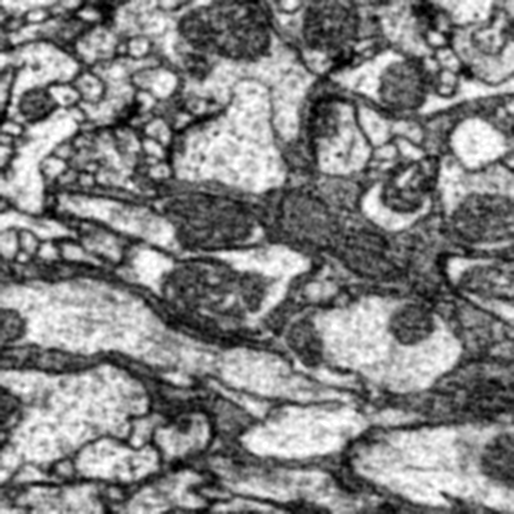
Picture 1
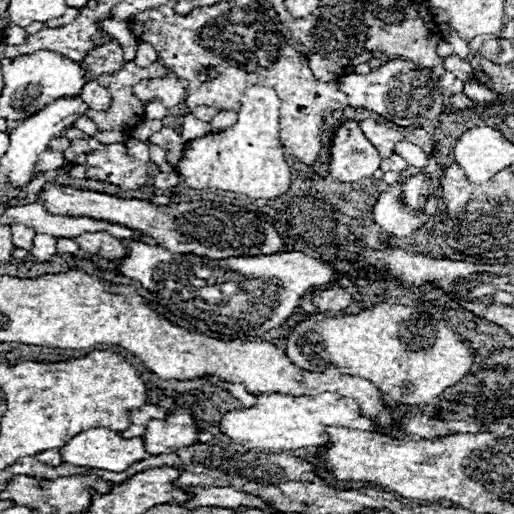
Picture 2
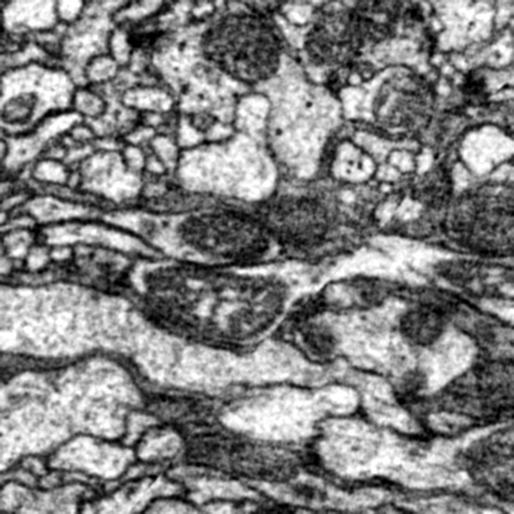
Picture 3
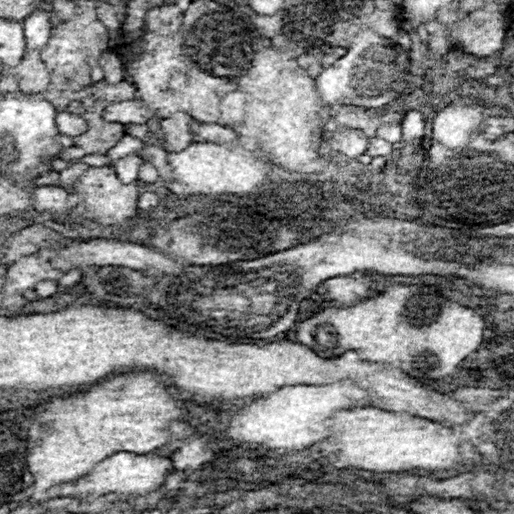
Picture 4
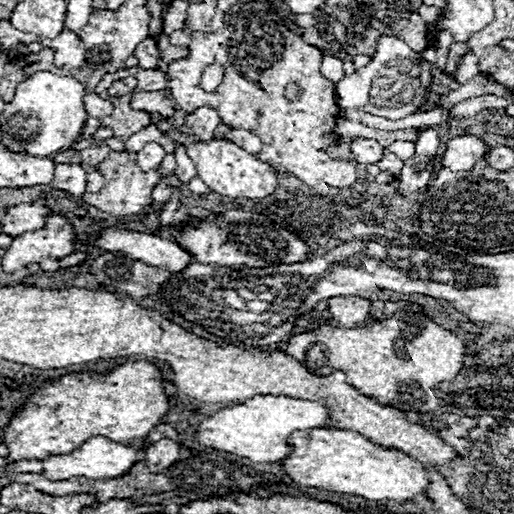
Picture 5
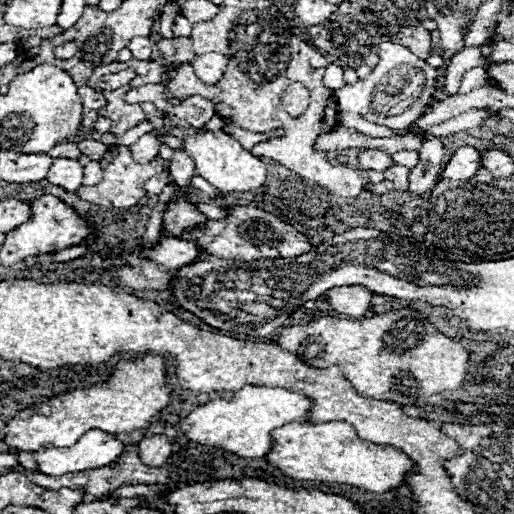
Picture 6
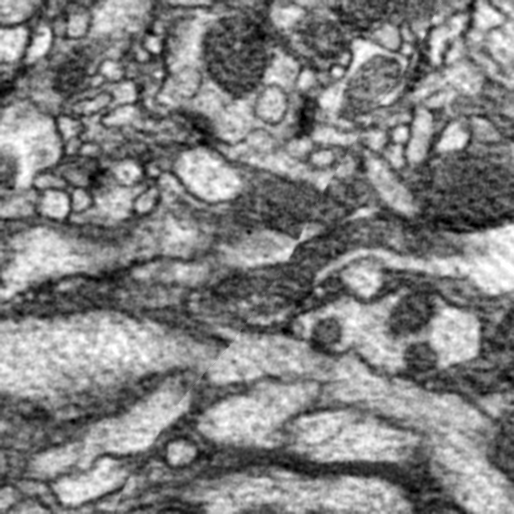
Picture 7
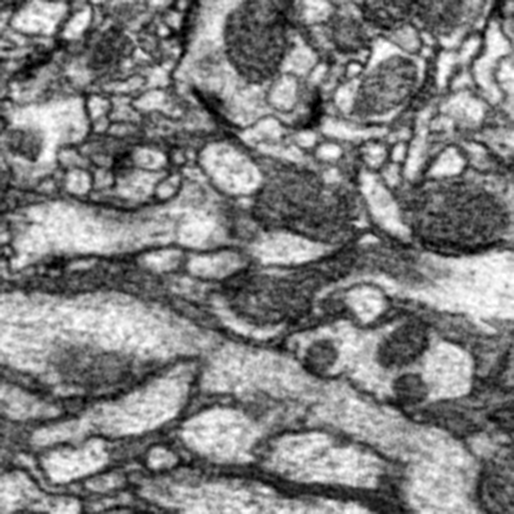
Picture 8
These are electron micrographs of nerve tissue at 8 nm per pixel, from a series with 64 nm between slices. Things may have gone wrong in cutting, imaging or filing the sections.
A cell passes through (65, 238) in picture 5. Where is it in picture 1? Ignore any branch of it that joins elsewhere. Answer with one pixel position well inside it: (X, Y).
(30, 242)

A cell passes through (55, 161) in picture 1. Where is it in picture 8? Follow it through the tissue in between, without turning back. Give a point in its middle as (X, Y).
(78, 183)

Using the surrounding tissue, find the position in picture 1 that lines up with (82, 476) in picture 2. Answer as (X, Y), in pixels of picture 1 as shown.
(90, 484)

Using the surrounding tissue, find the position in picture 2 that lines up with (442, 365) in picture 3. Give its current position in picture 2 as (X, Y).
(436, 372)

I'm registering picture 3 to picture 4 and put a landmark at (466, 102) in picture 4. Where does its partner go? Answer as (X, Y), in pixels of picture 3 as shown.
(494, 130)

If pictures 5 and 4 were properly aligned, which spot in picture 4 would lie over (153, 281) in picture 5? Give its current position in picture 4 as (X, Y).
(152, 290)

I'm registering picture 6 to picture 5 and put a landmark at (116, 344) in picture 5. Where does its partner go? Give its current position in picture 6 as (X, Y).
(111, 336)

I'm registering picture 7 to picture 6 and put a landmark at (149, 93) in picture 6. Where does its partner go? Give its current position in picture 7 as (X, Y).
(127, 114)

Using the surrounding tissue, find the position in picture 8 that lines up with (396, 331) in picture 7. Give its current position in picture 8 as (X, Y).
(389, 360)

